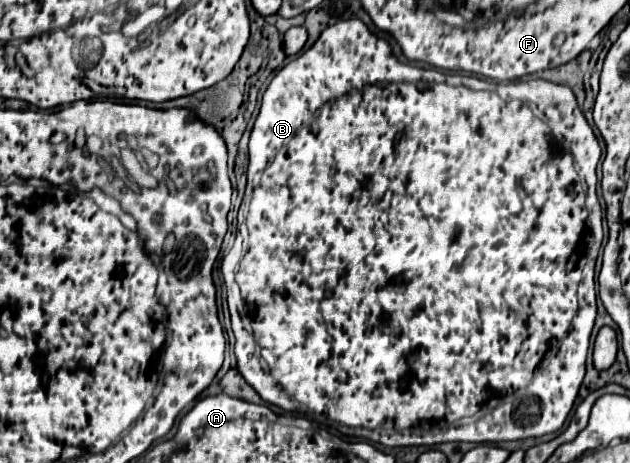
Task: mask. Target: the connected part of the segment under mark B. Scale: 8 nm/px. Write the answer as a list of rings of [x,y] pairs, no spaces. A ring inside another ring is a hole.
[[[349,19],[349,21],[341,21],[335,23],[331,27],[327,27],[319,39],[313,43],[311,49],[307,49],[305,53],[301,53],[299,57],[295,57],[293,61],[289,61],[285,67],[281,67],[277,71],[277,75],[273,77],[273,81],[269,83],[267,91],[263,93],[263,101],[261,101],[261,109],[259,115],[255,119],[255,125],[251,129],[251,137],[249,137],[249,159],[263,159],[267,161],[267,167],[263,169],[261,181],[255,185],[253,191],[253,199],[249,205],[249,215],[243,215],[243,223],[237,231],[237,241],[233,245],[233,249],[229,251],[229,255],[223,257],[223,279],[225,279],[225,287],[227,287],[227,303],[229,303],[229,313],[231,313],[231,325],[233,325],[233,333],[235,333],[235,355],[237,355],[237,369],[239,373],[245,377],[245,381],[259,393],[259,397],[271,405],[277,405],[285,411],[301,411],[301,413],[311,413],[315,421],[329,425],[331,429],[337,429],[343,435],[351,435],[351,437],[363,437],[369,439],[371,443],[379,443],[383,447],[409,447],[409,445],[435,445],[435,443],[445,442],[471,442],[471,443],[495,443],[495,441],[517,441],[527,439],[527,437],[541,437],[547,433],[555,433],[563,427],[575,397],[579,393],[579,387],[583,383],[583,375],[585,375],[585,359],[587,359],[587,351],[589,351],[589,337],[593,331],[593,323],[597,316],[597,294],[594,289],[593,269],[595,269],[595,261],[599,255],[601,248],[601,239],[603,239],[602,213],[601,206],[597,197],[596,187],[598,182],[596,175],[597,163],[601,159],[601,147],[593,129],[589,127],[587,119],[583,117],[581,109],[577,107],[575,95],[569,87],[557,85],[557,83],[549,83],[543,79],[518,79],[512,82],[492,83],[489,80],[481,79],[475,75],[466,74],[451,74],[439,73],[435,69],[419,69],[419,67],[411,67],[405,63],[399,63],[393,55],[391,55],[391,47],[385,39],[379,39],[377,35],[373,35],[367,25],[359,19]],[[501,397],[499,405],[503,407],[483,407],[487,403],[491,403],[491,399]],[[423,419],[439,419],[433,421],[441,423],[441,429],[429,431],[429,427],[425,425],[423,431],[419,431],[419,423]]]

